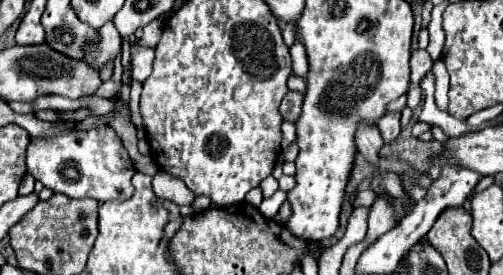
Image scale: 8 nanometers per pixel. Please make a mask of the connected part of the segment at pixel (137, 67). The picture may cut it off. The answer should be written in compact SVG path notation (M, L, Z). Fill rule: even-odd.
M134 33L134 41L130 43L130 61L132 61L132 79L144 83L148 79L148 75L152 73L154 49L140 47L140 39L142 39L142 33L138 37Z

